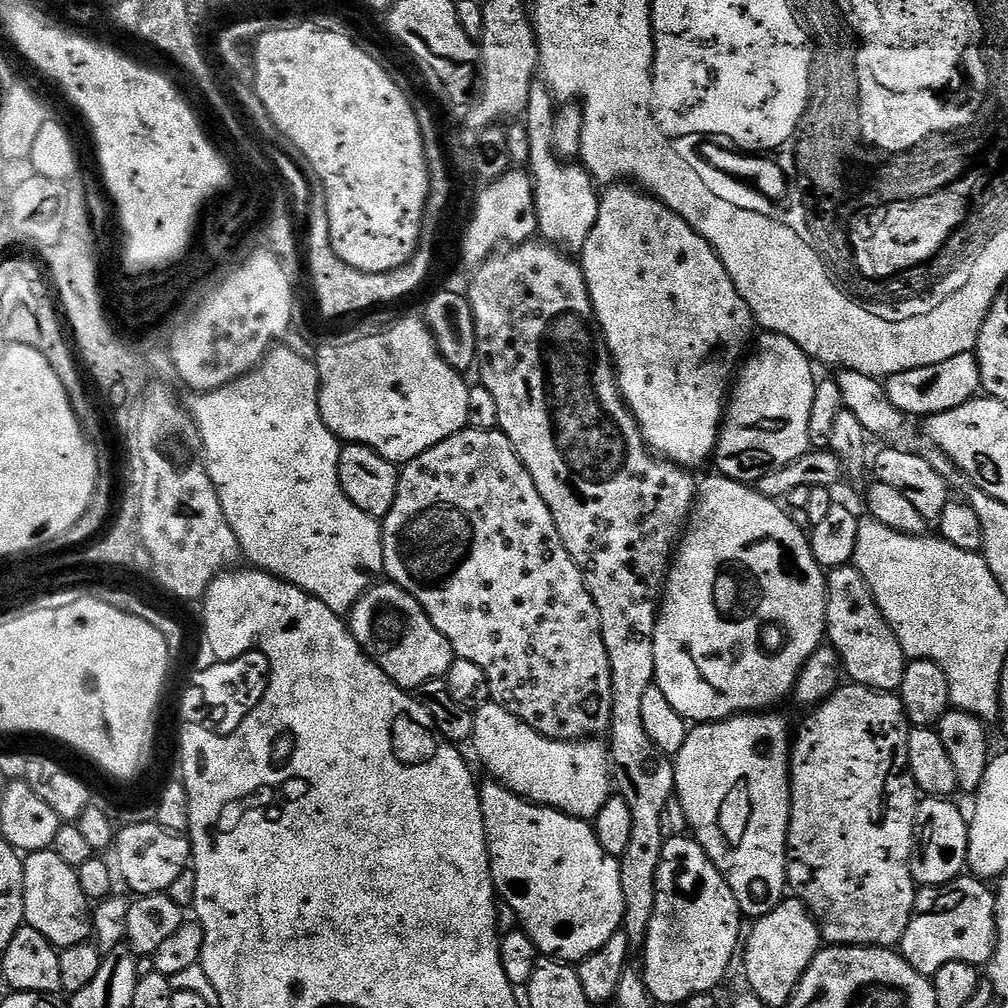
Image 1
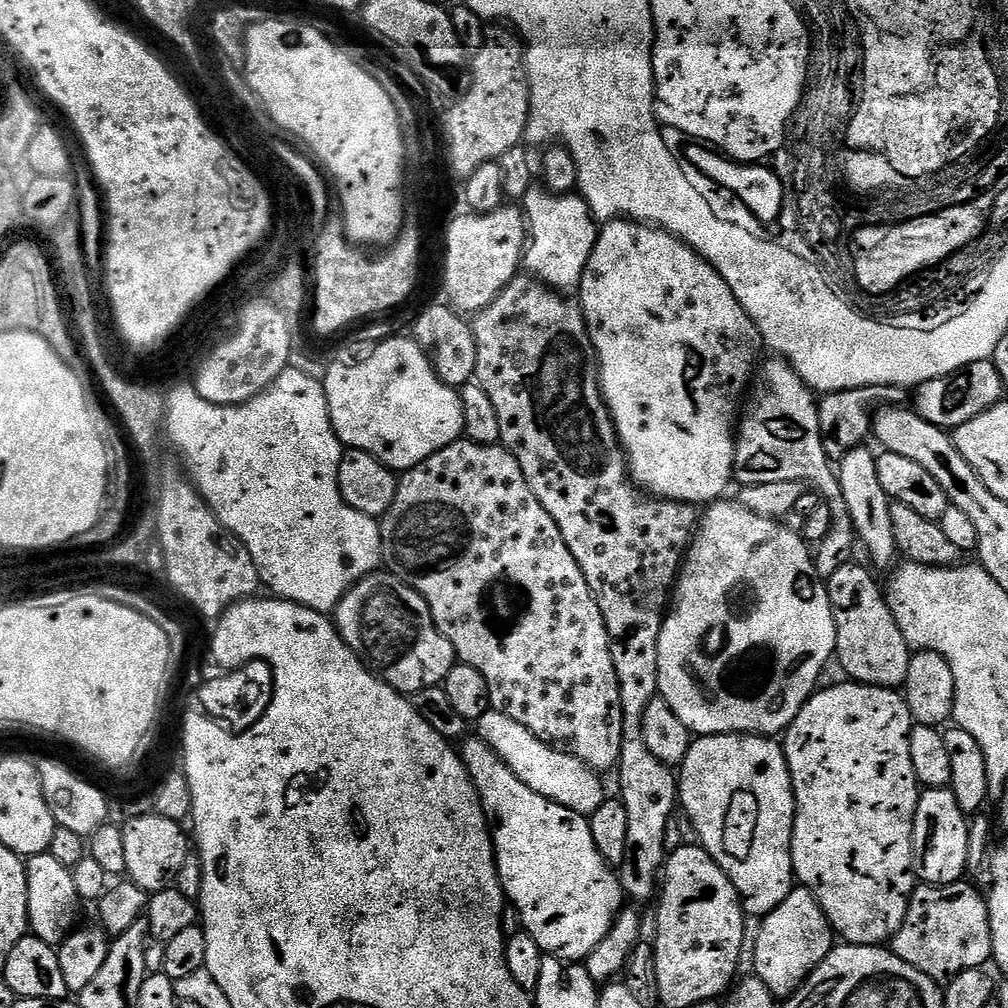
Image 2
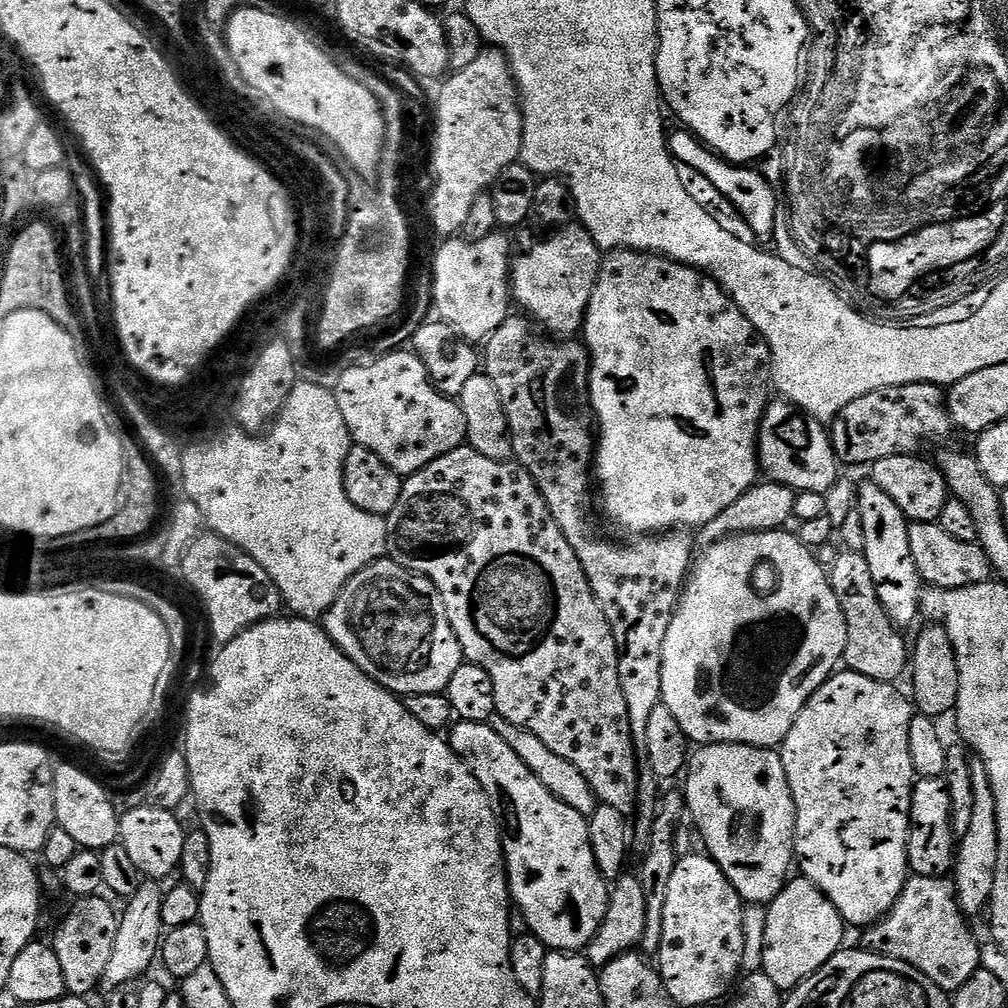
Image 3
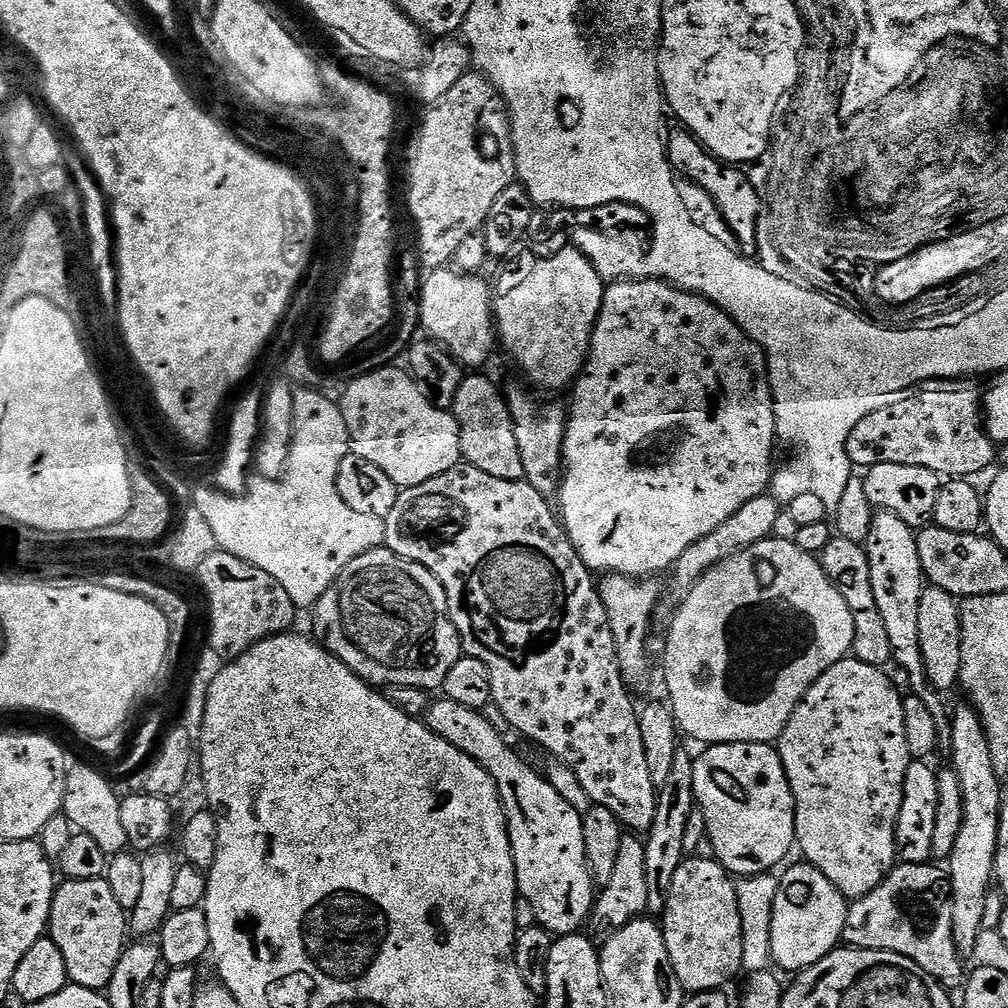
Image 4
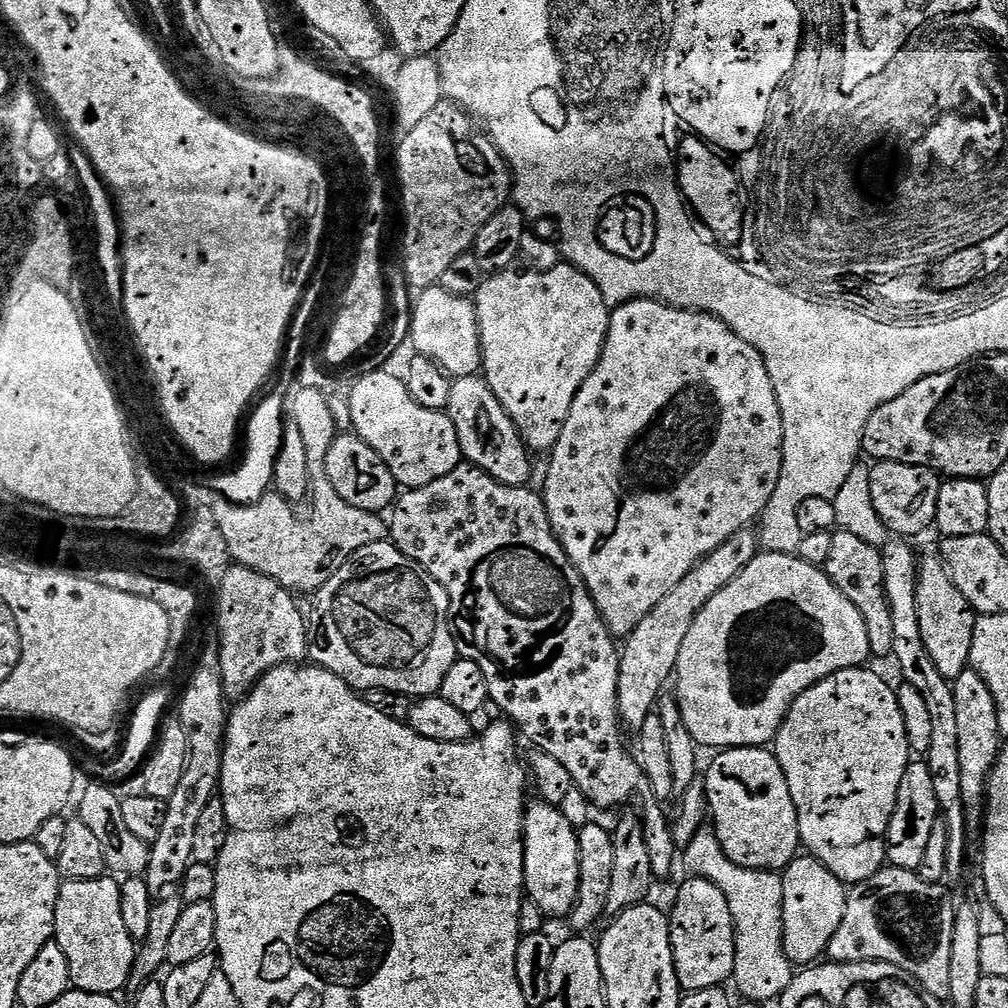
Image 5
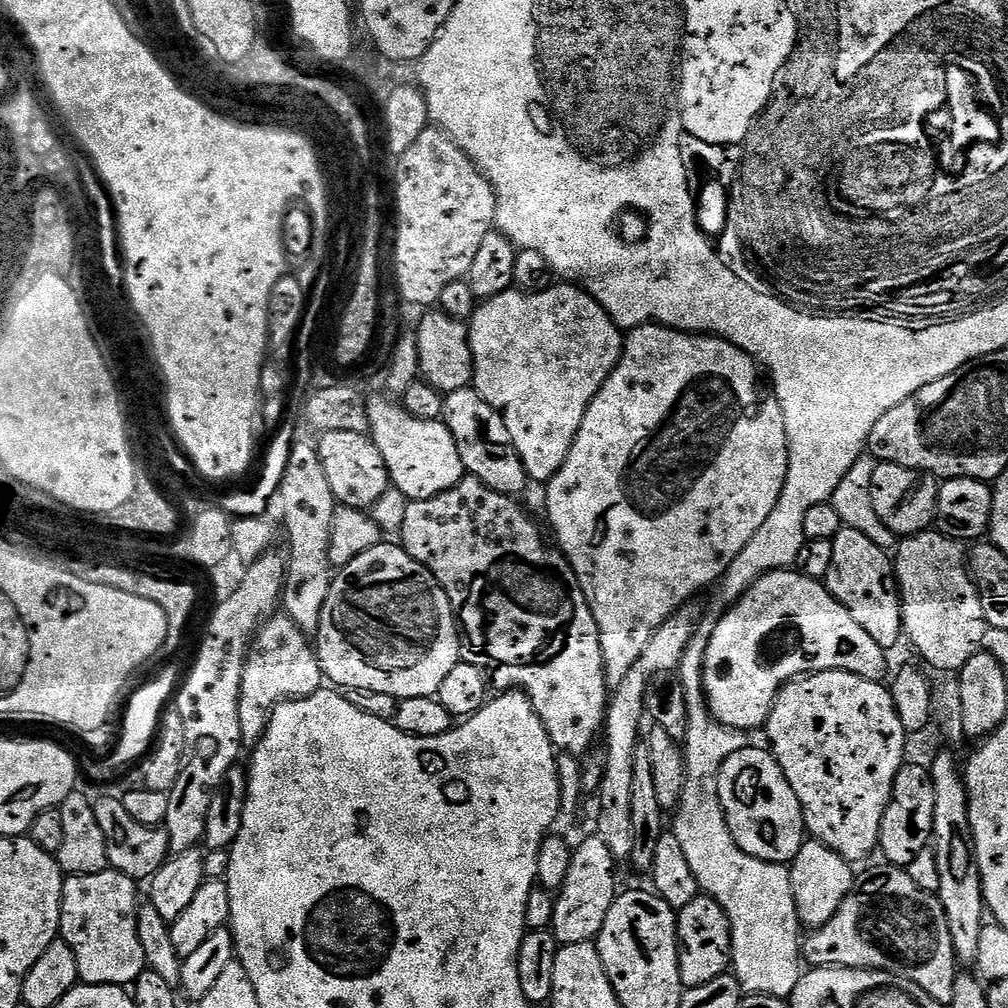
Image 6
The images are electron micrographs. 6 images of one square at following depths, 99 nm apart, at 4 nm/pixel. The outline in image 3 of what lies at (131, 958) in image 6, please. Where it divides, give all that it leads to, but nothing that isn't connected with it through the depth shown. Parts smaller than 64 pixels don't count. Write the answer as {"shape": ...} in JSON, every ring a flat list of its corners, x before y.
{"shape":[[103,895,86,896,75,901,76,905,64,916,56,928,56,937,50,940,54,954,62,966,62,978,69,996,91,997,91,992,101,987,110,954,114,954,114,938,118,938,120,917,104,901]]}

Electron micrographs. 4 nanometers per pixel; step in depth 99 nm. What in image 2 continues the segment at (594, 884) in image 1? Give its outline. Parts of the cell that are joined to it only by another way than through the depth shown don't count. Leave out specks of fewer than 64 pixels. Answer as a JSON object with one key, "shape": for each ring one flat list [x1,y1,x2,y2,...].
{"shape":[[467,740,463,741,464,748,459,749,459,754,488,816,492,847,496,849,496,869,507,903,518,910,523,931,528,932,547,955,569,962,587,961,626,904,619,875,602,858,598,846,594,846,589,817,530,790,485,740]]}

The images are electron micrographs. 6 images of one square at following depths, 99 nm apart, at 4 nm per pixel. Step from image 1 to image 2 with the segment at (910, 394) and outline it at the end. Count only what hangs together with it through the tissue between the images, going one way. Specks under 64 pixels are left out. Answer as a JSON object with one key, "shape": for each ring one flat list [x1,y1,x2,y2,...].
{"shape":[[983,360,966,366,961,372,956,372,952,376,934,378,919,385,914,392,916,395,914,411,934,426,954,430,962,426,962,422,970,422,970,418,978,418,978,414,1000,403,1005,392,1006,385,1002,382,995,363,992,360]]}

